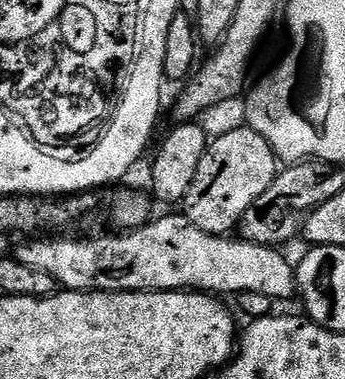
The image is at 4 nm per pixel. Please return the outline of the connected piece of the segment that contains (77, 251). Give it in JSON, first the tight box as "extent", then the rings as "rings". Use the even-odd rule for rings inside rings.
{"extent":[16,214,298,301],"rings":[[[185,214],[166,215],[163,219],[155,218],[149,223],[145,223],[143,227],[135,227],[127,230],[125,233],[114,233],[118,235],[106,235],[103,239],[62,239],[66,237],[38,237],[35,243],[26,243],[16,252],[16,258],[20,265],[28,265],[28,269],[40,269],[40,273],[48,273],[48,277],[52,277],[55,284],[61,285],[68,291],[197,291],[199,293],[213,293],[218,297],[237,297],[240,293],[247,291],[248,293],[264,293],[264,297],[275,301],[281,299],[295,298],[298,289],[298,277],[296,267],[293,262],[289,263],[284,256],[281,255],[281,250],[265,247],[259,243],[247,243],[241,237],[223,237],[220,235],[209,235],[200,229],[196,229],[191,225]]]}

